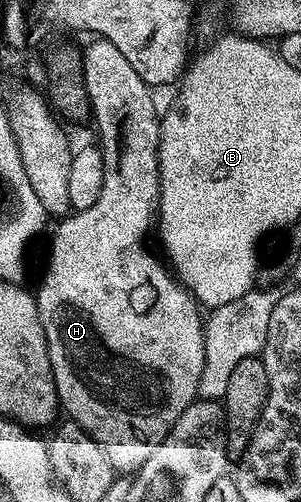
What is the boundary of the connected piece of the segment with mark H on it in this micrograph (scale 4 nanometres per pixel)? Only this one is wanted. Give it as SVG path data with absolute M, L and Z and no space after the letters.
M95 37L87 44L86 50L81 51L82 79L86 88L86 95L90 101L92 122L98 125L97 145L102 151L104 160L104 184L100 188L100 196L96 196L96 204L83 210L75 210L63 217L62 222L54 230L50 238L50 255L46 258L46 271L38 282L36 297L38 299L38 311L40 312L40 324L44 324L44 336L48 340L48 356L54 373L54 383L58 393L58 405L64 411L69 421L77 424L100 448L104 450L104 456L108 456L108 464L119 475L133 475L160 448L164 436L180 420L184 408L191 406L198 398L198 385L200 376L204 372L204 318L198 315L199 303L185 285L168 269L167 263L161 257L157 258L148 247L145 246L146 237L150 229L155 229L156 215L158 214L158 197L160 196L160 168L158 167L158 123L160 121L160 109L154 103L151 87L147 86L140 76L128 64L128 59L120 53L120 48L108 40Z

